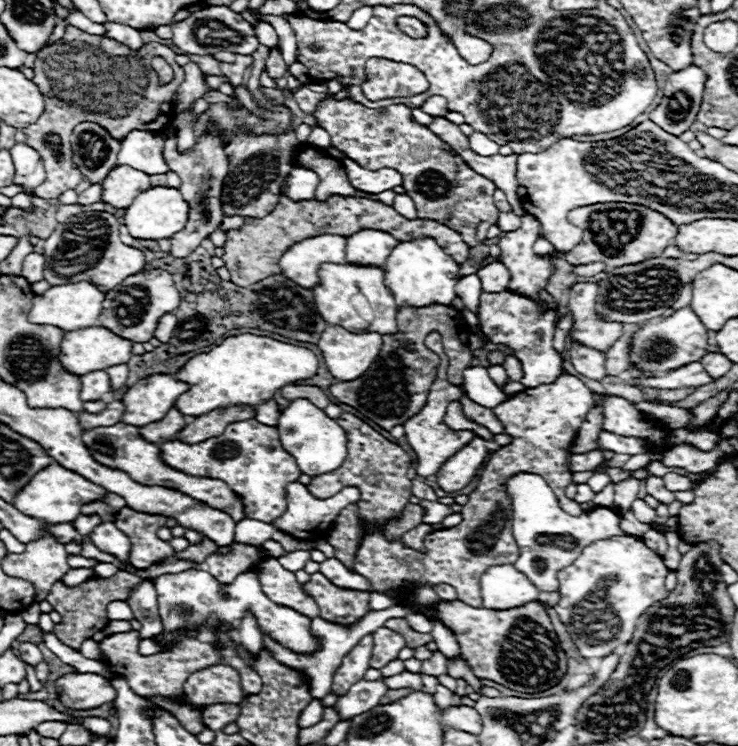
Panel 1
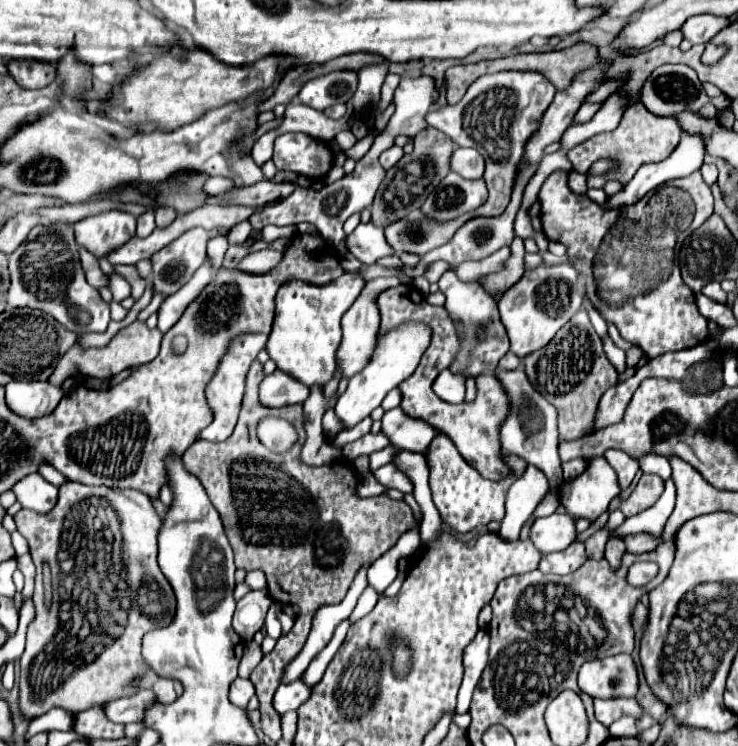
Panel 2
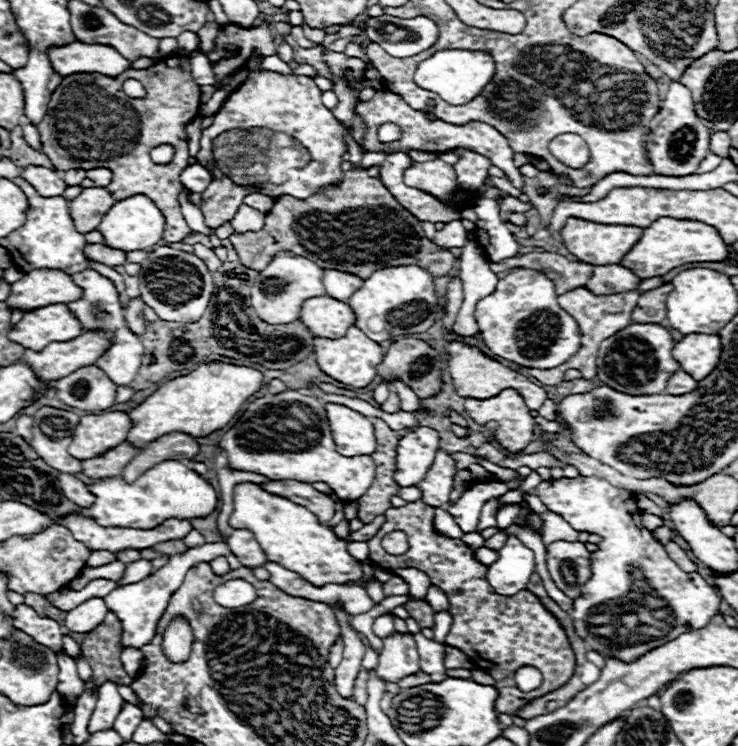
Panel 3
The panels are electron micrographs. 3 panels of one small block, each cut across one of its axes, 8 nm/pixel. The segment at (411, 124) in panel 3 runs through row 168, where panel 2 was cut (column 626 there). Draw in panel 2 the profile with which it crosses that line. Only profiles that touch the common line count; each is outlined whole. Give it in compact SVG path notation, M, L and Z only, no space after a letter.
M644 474L642 480L638 480L636 488L632 490L630 498L620 502L620 500L612 500L612 506L610 506L610 512L612 510L622 510L626 518L650 508L658 498L660 494L664 492L664 480L658 478L658 476L648 476Z

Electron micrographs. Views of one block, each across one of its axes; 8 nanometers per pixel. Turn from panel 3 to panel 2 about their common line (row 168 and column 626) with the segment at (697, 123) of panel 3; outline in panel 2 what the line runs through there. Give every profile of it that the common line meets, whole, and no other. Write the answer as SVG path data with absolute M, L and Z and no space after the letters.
M630 654L596 658L582 664L578 672L582 692L598 698L634 696L638 690L638 674Z

